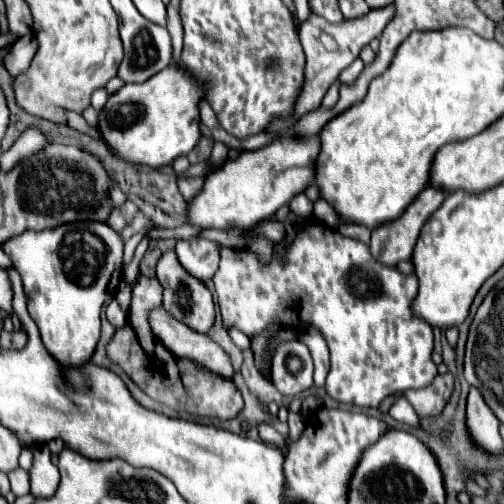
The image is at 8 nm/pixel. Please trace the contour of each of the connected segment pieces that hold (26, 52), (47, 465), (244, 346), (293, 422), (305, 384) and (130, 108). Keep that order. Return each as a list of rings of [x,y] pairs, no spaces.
[[[34,35],[20,37],[12,45],[10,53],[4,57],[4,67],[8,69],[8,73],[12,73],[12,77],[20,75],[22,71],[26,71],[30,67],[36,51],[38,51],[38,41]]]
[[[28,445],[28,447],[34,451],[34,465],[28,471],[28,475],[30,475],[30,493],[36,499],[48,499],[56,493],[58,483],[60,483],[58,467],[52,465],[50,449],[46,445],[40,445],[40,447]]]
[[[233,327],[229,331],[229,335],[230,335],[231,339],[233,340],[233,342],[240,349],[242,349],[243,351],[244,350],[251,350],[249,338],[246,335],[244,335],[240,330]]]
[[[288,413],[288,421],[290,421],[290,433],[286,437],[286,445],[290,445],[292,441],[296,441],[300,437],[300,433],[304,431],[304,419],[300,413]]]
[[[300,341],[282,343],[272,359],[272,383],[282,395],[300,395],[312,387],[312,359]]]
[[[170,65],[162,69],[160,73],[152,75],[144,83],[128,83],[116,93],[108,97],[108,103],[98,113],[98,133],[108,145],[108,149],[118,155],[122,161],[134,167],[150,167],[158,169],[164,165],[170,165],[176,157],[186,155],[194,149],[194,145],[200,139],[200,113],[198,113],[198,101],[204,97],[204,87],[196,83],[196,79],[182,67]]]

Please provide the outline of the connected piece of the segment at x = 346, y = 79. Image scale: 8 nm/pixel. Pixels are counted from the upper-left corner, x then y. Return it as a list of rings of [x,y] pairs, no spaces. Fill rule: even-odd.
[[[360,57],[356,58],[349,67],[342,71],[339,76],[340,82],[346,84],[353,83],[362,72],[363,68],[363,61],[360,59]]]

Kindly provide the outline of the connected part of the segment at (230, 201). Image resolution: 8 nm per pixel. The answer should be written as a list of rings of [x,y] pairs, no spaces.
[[[318,135],[308,139],[280,137],[268,147],[224,161],[220,169],[206,175],[204,187],[190,199],[186,223],[204,229],[252,229],[312,183],[318,147]]]

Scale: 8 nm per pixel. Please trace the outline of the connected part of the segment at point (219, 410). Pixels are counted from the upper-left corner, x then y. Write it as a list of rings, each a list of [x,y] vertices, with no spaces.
[[[138,273],[136,283],[132,287],[132,305],[128,313],[128,323],[124,329],[118,329],[112,337],[112,341],[106,345],[106,355],[112,363],[118,363],[122,371],[152,399],[160,401],[162,405],[184,411],[190,415],[200,415],[200,417],[216,417],[216,419],[234,419],[242,407],[242,395],[234,387],[232,381],[216,377],[208,371],[198,371],[190,361],[178,361],[180,375],[178,379],[166,377],[162,371],[154,369],[154,353],[160,349],[160,341],[152,337],[152,331],[148,329],[148,309],[154,309],[156,305],[162,303],[162,285],[156,277],[146,277]]]

